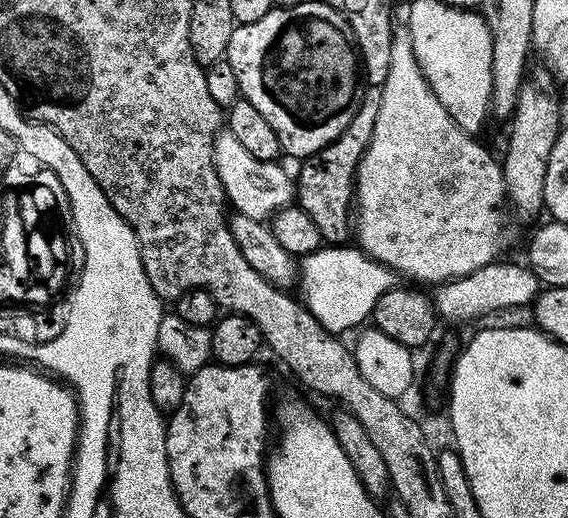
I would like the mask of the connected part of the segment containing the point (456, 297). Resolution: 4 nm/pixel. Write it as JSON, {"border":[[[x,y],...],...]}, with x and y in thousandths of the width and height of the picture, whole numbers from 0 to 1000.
{"border":[[[884,504],[854,512],[831,529],[775,548],[762,566],[768,606],[787,620],[836,620],[842,612],[857,612],[863,604],[875,602],[877,597],[933,591],[952,564],[947,533],[926,510],[898,512],[896,506]]]}

